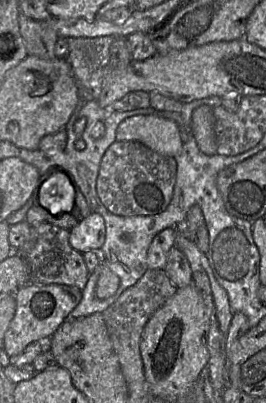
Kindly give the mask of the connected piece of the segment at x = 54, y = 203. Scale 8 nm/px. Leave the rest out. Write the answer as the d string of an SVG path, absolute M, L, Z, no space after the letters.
M60 169L51 171L37 189L39 204L51 214L66 213L72 209L75 198L75 182L66 172Z

